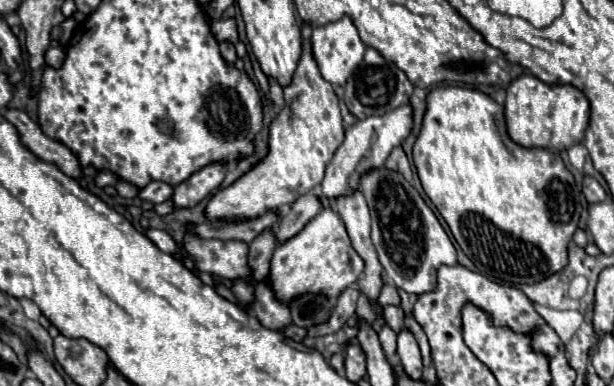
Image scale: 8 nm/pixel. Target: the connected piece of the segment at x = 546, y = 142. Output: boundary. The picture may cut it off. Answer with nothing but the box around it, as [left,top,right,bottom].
[505,74,589,150]

